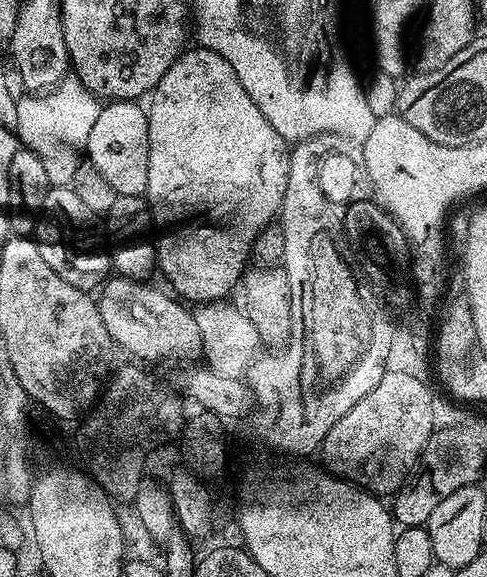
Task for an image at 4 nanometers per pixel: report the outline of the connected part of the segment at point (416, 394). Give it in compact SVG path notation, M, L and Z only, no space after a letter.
M386 371L379 385L359 405L343 413L331 433L327 433L319 448L319 455L325 458L324 466L338 479L370 493L396 492L417 466L417 459L435 430L432 421L435 395L429 392L428 385L426 380L417 380L410 374Z

